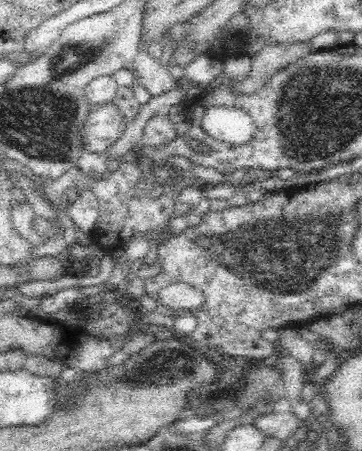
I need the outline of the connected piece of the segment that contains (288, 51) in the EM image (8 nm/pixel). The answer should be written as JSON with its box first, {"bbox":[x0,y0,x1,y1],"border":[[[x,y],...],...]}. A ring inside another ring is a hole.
{"bbox":[233,40,309,95],"border":[[[309,40],[306,42],[294,42],[294,44],[270,44],[263,47],[257,53],[251,55],[252,66],[248,76],[239,83],[233,83],[236,93],[250,95],[263,88],[264,82],[290,62],[304,58],[308,53]]]}

